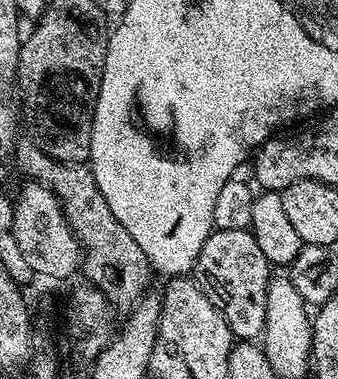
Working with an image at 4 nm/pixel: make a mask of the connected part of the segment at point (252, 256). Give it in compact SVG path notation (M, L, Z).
M216 229L205 240L195 261L195 283L209 296L209 304L221 312L229 324L232 339L255 340L265 328L267 288L273 277L273 267L265 252L261 252L250 229L227 231Z

